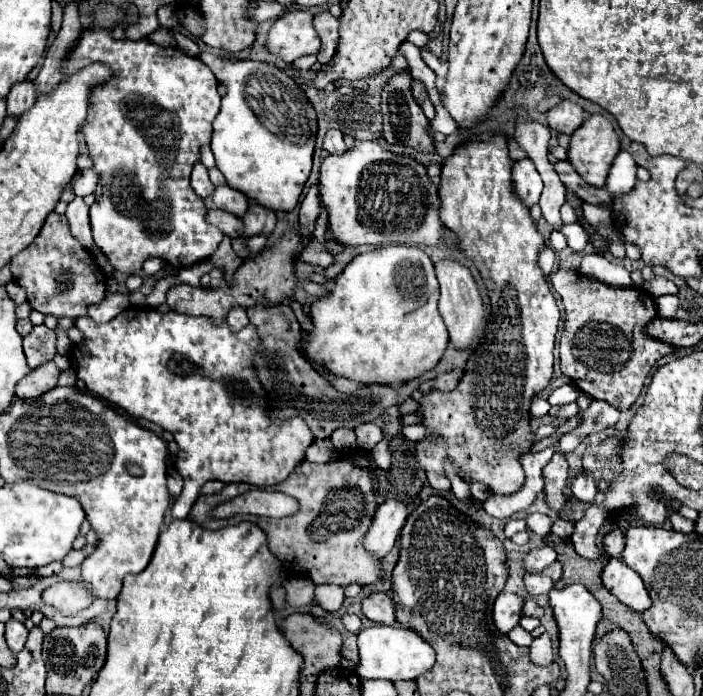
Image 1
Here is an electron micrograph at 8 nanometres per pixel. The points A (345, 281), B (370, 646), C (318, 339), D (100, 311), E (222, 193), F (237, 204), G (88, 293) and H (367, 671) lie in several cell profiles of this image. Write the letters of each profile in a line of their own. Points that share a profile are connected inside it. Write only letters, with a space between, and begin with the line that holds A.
A C
B H
D
E F
G

